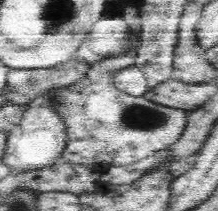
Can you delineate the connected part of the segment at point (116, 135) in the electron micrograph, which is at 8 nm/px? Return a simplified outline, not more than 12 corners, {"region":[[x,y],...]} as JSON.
{"region":[[135,54],[90,64],[48,90],[62,159],[103,174],[165,151],[186,111],[126,95],[112,75]]}

